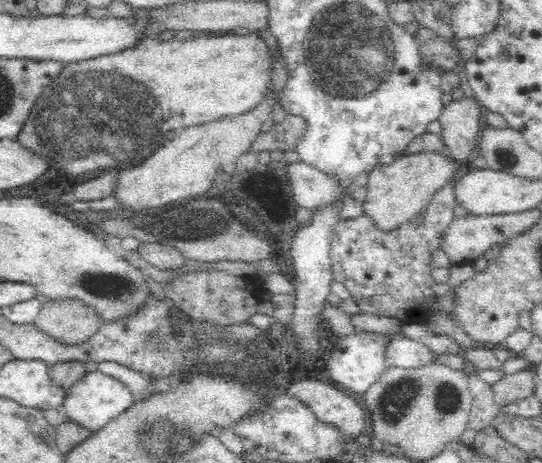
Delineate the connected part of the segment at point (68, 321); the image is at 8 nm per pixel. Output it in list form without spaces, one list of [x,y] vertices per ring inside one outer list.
[[[75,297],[43,299],[34,320],[39,330],[67,345],[86,342],[102,322],[99,310]]]

